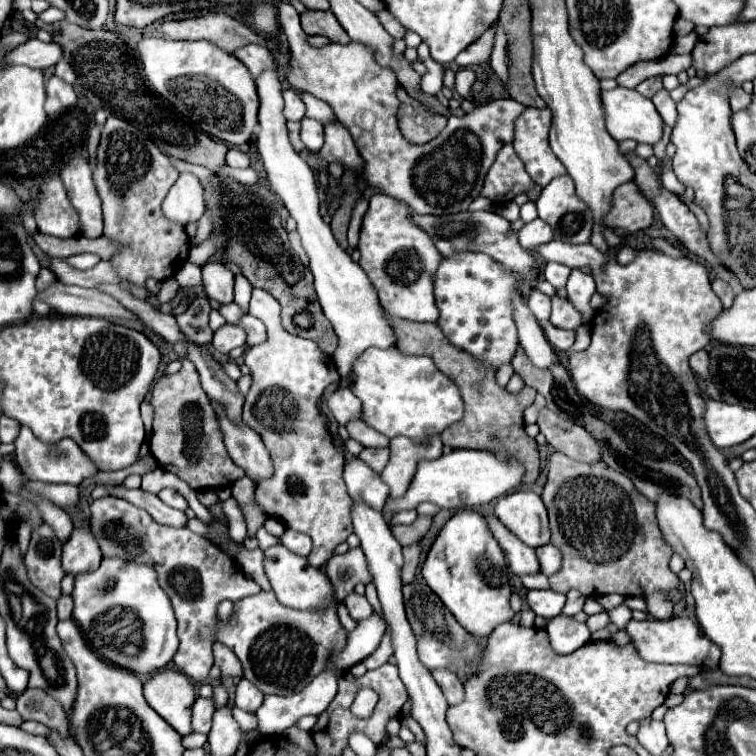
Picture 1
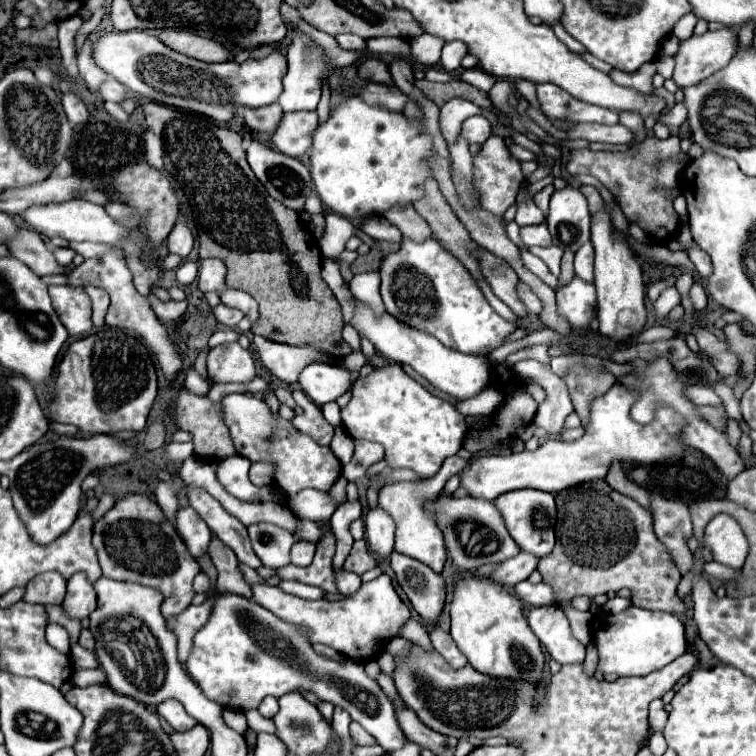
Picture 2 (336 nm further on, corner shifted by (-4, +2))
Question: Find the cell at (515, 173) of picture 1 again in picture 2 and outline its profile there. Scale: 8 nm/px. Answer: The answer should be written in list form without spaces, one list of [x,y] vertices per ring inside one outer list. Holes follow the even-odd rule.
[[[491,136],[491,140],[485,146],[481,146],[481,150],[473,156],[475,188],[479,188],[481,206],[495,216],[503,216],[505,210],[511,204],[515,204],[515,196],[523,182],[523,174],[521,174],[521,162],[507,150],[505,142],[493,140],[493,138],[499,138],[499,136]]]

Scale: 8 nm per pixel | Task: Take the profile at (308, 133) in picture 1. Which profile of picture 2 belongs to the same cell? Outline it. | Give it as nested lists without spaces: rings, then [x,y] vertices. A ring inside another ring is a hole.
[[[287,112],[283,116],[283,120],[279,122],[279,128],[271,134],[271,142],[279,152],[293,156],[293,158],[299,158],[311,148],[311,132],[315,130],[317,124],[319,124],[317,112]]]

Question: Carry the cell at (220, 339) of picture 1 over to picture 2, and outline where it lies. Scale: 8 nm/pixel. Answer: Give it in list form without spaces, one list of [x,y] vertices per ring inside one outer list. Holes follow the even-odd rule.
[[[237,342],[221,344],[207,354],[207,372],[211,382],[237,382],[247,384],[255,378],[255,362],[249,350]]]

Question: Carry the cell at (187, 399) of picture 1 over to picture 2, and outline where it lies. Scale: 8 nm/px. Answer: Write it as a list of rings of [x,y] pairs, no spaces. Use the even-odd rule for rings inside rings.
[[[181,390],[177,400],[175,400],[175,410],[173,410],[173,420],[177,422],[177,426],[181,430],[187,430],[193,434],[193,444],[195,444],[195,454],[201,458],[209,458],[209,460],[221,460],[221,458],[229,458],[235,454],[229,430],[223,422],[223,414],[221,414],[221,404],[213,404],[207,396],[195,396],[189,390]]]

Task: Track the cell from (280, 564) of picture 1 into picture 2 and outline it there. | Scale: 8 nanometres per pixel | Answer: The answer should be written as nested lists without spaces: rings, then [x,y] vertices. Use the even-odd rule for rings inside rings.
[[[259,522],[249,526],[249,538],[255,554],[263,560],[265,566],[281,568],[289,564],[289,550],[295,544],[295,538],[291,532],[275,524]]]

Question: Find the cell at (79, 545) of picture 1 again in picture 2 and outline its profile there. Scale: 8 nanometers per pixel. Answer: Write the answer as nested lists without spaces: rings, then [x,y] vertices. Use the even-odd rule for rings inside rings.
[[[83,572],[75,574],[67,582],[67,596],[65,596],[65,602],[63,602],[65,616],[75,618],[75,620],[83,620],[95,608],[97,608],[97,596],[95,596],[93,584],[87,580],[87,576]]]

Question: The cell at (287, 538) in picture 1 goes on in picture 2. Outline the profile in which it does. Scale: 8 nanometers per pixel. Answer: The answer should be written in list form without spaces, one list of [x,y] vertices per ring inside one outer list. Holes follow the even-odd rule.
[[[299,540],[291,548],[291,564],[295,564],[295,566],[309,566],[313,562],[313,556],[315,556],[315,544],[313,542]]]

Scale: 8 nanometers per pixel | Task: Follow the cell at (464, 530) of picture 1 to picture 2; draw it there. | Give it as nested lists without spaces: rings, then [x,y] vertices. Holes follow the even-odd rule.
[[[477,576],[459,580],[451,602],[451,636],[477,672],[495,678],[529,680],[535,686],[543,684],[545,654],[539,638],[531,632],[521,602],[503,586]]]

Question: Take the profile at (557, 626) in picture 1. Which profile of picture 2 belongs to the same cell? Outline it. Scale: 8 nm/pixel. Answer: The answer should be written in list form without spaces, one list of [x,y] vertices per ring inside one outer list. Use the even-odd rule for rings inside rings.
[[[531,608],[527,620],[553,660],[559,664],[579,664],[585,660],[585,646],[571,634],[569,620],[561,608]]]

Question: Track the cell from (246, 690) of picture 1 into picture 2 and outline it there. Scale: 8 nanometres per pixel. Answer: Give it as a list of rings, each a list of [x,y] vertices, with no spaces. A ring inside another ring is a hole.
[[[273,696],[263,698],[263,702],[259,704],[259,712],[261,712],[265,718],[273,718],[273,716],[277,714],[277,710],[279,710],[279,704],[277,704],[277,698],[273,698]]]

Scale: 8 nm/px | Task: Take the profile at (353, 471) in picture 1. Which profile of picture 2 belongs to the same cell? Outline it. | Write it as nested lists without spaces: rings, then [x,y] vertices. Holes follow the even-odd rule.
[[[383,508],[369,510],[365,516],[365,538],[369,542],[371,552],[379,558],[389,558],[393,552],[393,538],[395,538],[395,522]]]

